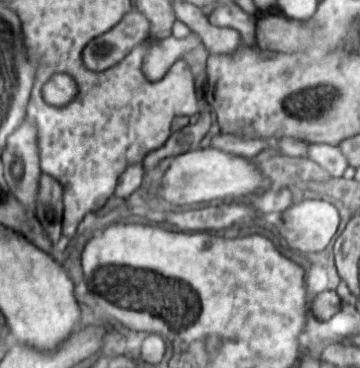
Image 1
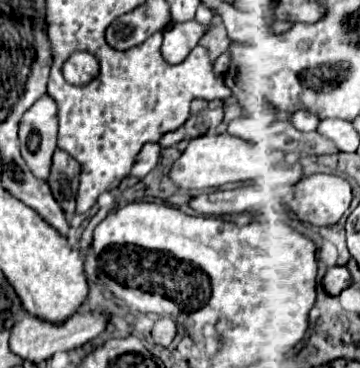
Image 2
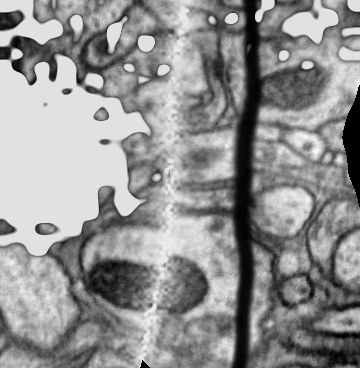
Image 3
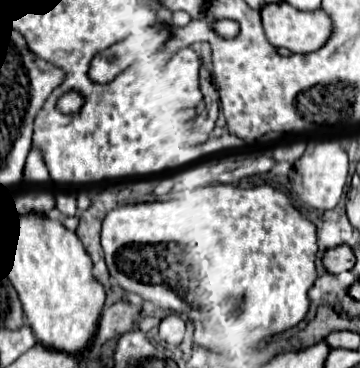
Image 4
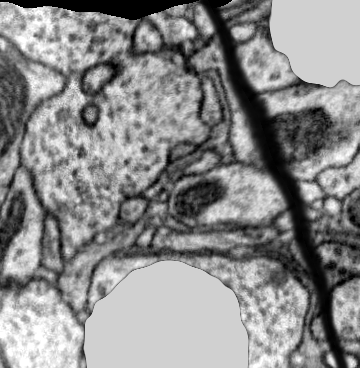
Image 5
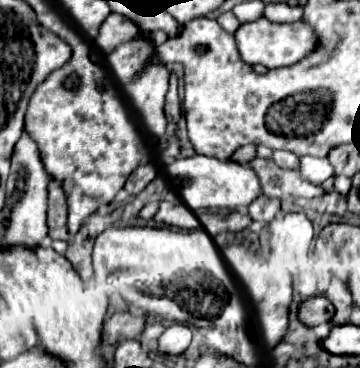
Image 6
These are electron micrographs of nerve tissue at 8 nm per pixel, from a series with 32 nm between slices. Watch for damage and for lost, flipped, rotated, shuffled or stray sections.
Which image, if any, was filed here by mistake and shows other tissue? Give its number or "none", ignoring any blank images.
none

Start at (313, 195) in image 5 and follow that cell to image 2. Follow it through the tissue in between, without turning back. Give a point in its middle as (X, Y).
(345, 139)

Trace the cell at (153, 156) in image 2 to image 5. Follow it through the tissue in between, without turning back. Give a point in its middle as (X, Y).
(135, 207)

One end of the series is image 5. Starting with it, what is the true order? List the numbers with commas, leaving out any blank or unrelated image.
5, 6, 4, 3, 1, 2

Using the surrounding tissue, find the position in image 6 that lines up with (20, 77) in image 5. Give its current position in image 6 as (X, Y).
(32, 46)

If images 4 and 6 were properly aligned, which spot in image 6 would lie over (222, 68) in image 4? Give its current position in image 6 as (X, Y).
(191, 90)

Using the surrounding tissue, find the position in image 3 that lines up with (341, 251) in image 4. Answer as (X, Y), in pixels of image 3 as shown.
(297, 281)

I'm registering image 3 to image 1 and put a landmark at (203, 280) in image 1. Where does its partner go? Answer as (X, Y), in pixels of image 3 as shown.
(210, 260)

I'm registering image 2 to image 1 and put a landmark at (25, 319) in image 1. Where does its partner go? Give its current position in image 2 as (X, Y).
(35, 296)

